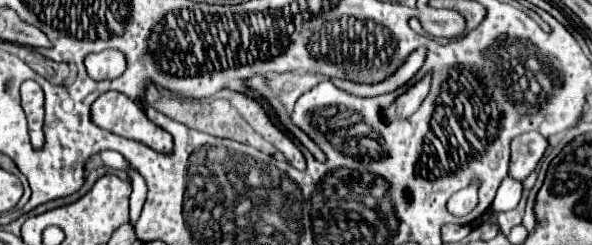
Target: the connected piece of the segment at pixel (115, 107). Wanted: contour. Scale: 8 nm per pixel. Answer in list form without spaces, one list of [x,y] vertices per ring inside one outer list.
[[[111,90],[99,96],[97,102],[93,102],[91,106],[91,118],[93,124],[101,126],[103,130],[115,132],[125,138],[141,140],[157,152],[171,152],[173,148],[173,136],[153,124],[145,116],[145,110],[139,102],[129,100],[121,92]]]

